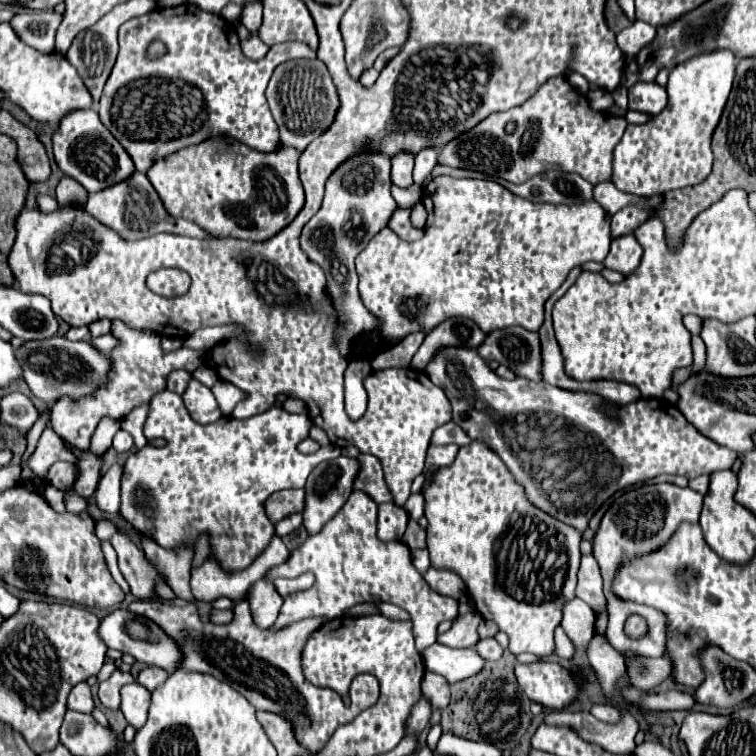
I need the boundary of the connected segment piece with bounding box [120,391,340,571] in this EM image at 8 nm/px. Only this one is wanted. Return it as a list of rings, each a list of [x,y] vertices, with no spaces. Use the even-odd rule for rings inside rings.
[[[160,391],[152,397],[148,407],[148,419],[144,429],[148,429],[150,437],[162,437],[168,441],[164,447],[144,447],[136,453],[130,453],[122,473],[122,517],[142,535],[154,539],[164,549],[180,549],[194,547],[202,533],[208,535],[210,555],[208,559],[222,563],[224,571],[242,571],[268,547],[274,535],[274,523],[268,519],[264,503],[274,491],[304,487],[308,475],[322,461],[336,459],[340,449],[334,445],[326,445],[324,449],[304,455],[298,451],[298,443],[308,437],[312,421],[308,415],[288,413],[282,407],[270,407],[268,411],[248,417],[220,417],[216,423],[198,425],[190,419],[182,397],[172,391]]]

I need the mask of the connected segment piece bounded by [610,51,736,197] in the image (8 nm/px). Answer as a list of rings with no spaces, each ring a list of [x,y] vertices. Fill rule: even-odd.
[[[712,51],[696,55],[670,71],[666,93],[668,107],[644,125],[628,125],[616,145],[612,163],[612,183],[636,197],[664,195],[702,183],[712,171],[712,133],[720,121],[726,99],[732,89],[736,57],[730,51]]]

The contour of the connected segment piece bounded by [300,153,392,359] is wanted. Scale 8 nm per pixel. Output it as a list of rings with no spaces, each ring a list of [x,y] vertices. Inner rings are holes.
[[[384,153],[354,155],[330,175],[322,207],[304,225],[300,235],[300,247],[312,261],[320,263],[328,277],[326,289],[332,305],[338,311],[338,327],[344,327],[344,331],[340,331],[340,353],[344,355],[344,359],[350,357],[356,335],[376,329],[376,317],[372,317],[372,313],[365,308],[358,293],[354,259],[368,245],[368,241],[386,227],[392,215],[390,185],[390,159]]]

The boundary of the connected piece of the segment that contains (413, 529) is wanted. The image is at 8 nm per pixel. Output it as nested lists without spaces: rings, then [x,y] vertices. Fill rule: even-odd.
[[[410,519],[408,521],[408,529],[406,529],[404,537],[402,537],[402,543],[408,545],[410,551],[424,549],[426,547],[426,531],[414,519]]]

